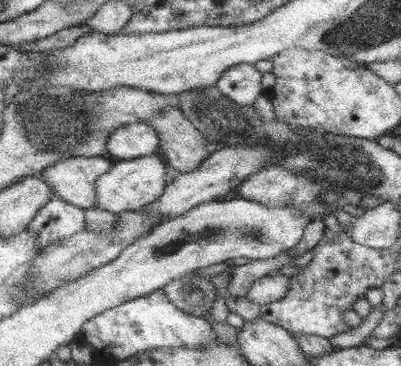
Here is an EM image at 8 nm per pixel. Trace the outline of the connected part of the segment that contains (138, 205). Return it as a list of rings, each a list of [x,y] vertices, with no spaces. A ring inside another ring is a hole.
[[[158,154],[138,159],[115,161],[113,168],[97,181],[98,201],[95,207],[121,214],[128,210],[142,210],[158,201],[166,191],[166,167],[168,163]]]

